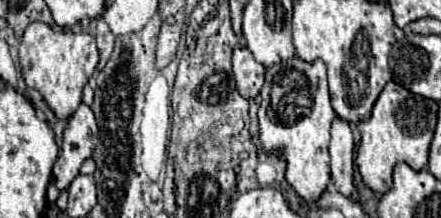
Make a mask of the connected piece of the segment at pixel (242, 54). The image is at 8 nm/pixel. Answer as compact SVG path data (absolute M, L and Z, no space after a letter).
M236 44L232 66L234 66L234 78L236 78L238 92L244 98L254 98L264 84L264 72L266 72L264 66L256 62L252 52L244 44Z

